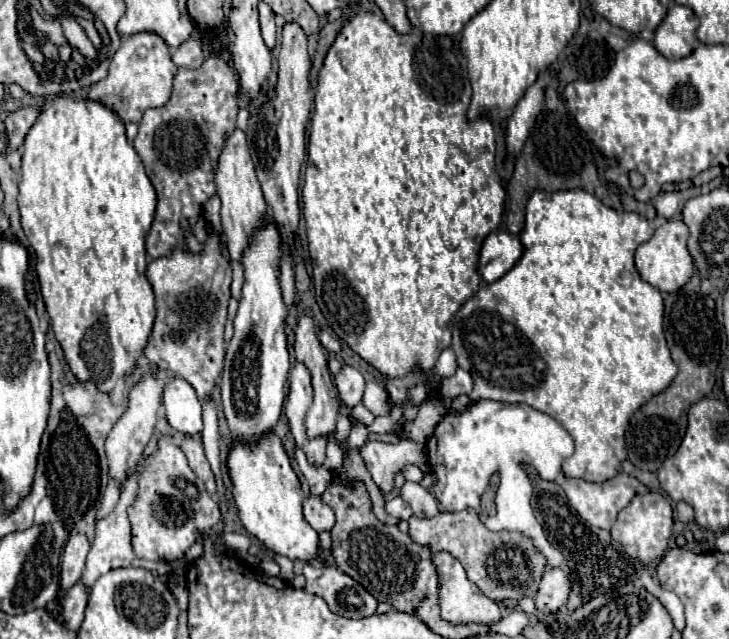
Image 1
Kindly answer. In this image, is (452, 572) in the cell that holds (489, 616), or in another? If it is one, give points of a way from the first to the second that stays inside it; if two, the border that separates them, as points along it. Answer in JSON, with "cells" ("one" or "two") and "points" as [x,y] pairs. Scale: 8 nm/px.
{"cells":"one","points":[[462,598]]}

